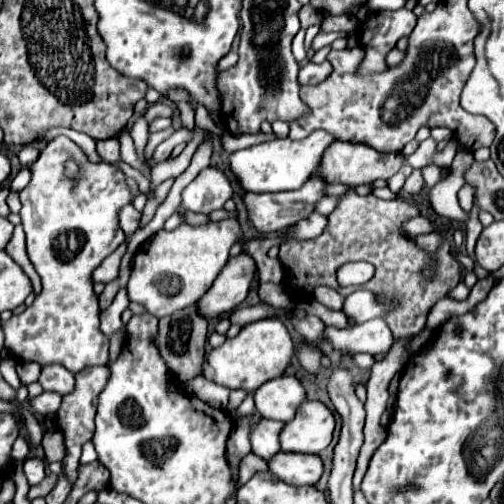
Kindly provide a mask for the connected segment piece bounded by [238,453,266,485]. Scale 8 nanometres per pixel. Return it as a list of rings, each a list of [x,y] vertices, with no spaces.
[[[248,453],[244,459],[242,459],[242,467],[240,467],[240,479],[238,479],[238,485],[244,485],[252,475],[260,473],[260,471],[266,471],[266,461],[254,453]]]

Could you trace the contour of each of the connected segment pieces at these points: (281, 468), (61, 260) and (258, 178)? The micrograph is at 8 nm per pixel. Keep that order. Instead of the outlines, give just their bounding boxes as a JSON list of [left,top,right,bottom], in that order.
[[268,451,324,485],[2,137,130,373],[230,131,334,193]]

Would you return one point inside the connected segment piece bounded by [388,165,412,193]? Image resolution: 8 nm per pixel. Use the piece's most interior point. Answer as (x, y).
(397, 181)

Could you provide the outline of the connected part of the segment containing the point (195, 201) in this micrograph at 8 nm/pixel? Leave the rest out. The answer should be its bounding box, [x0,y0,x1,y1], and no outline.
[182,167,234,213]

